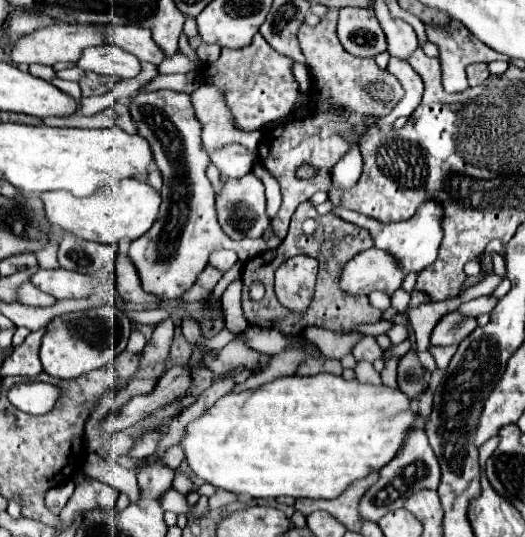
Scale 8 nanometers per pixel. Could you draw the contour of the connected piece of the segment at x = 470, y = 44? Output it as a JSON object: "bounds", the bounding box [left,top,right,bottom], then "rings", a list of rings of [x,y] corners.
{"bounds":[424,21,508,93],"rings":[[[452,21],[444,29],[436,29],[436,25],[424,25],[426,35],[440,49],[442,61],[442,83],[450,93],[458,93],[466,89],[466,67],[470,63],[490,63],[496,59],[508,59],[506,55],[488,49],[482,41],[476,41],[460,21]]]}

